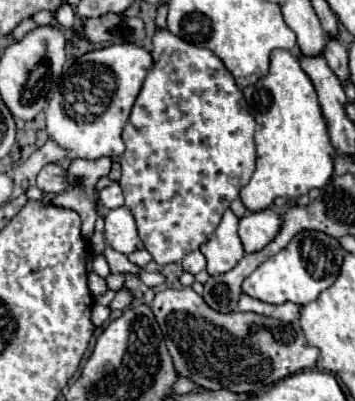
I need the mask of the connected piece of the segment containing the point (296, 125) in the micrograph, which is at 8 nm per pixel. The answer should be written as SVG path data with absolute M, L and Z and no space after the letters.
M275 49L271 53L271 69L267 77L259 79L255 85L249 85L243 89L243 95L247 99L249 113L253 115L257 129L255 129L255 143L257 143L257 169L251 177L251 181L241 189L241 201L251 211L267 209L275 197L287 197L297 199L301 195L307 195L311 189L321 189L327 185L327 181L333 175L333 159L337 155L335 147L329 141L327 125L321 115L317 93L307 77L307 73L301 69L299 59L291 55L291 51Z

